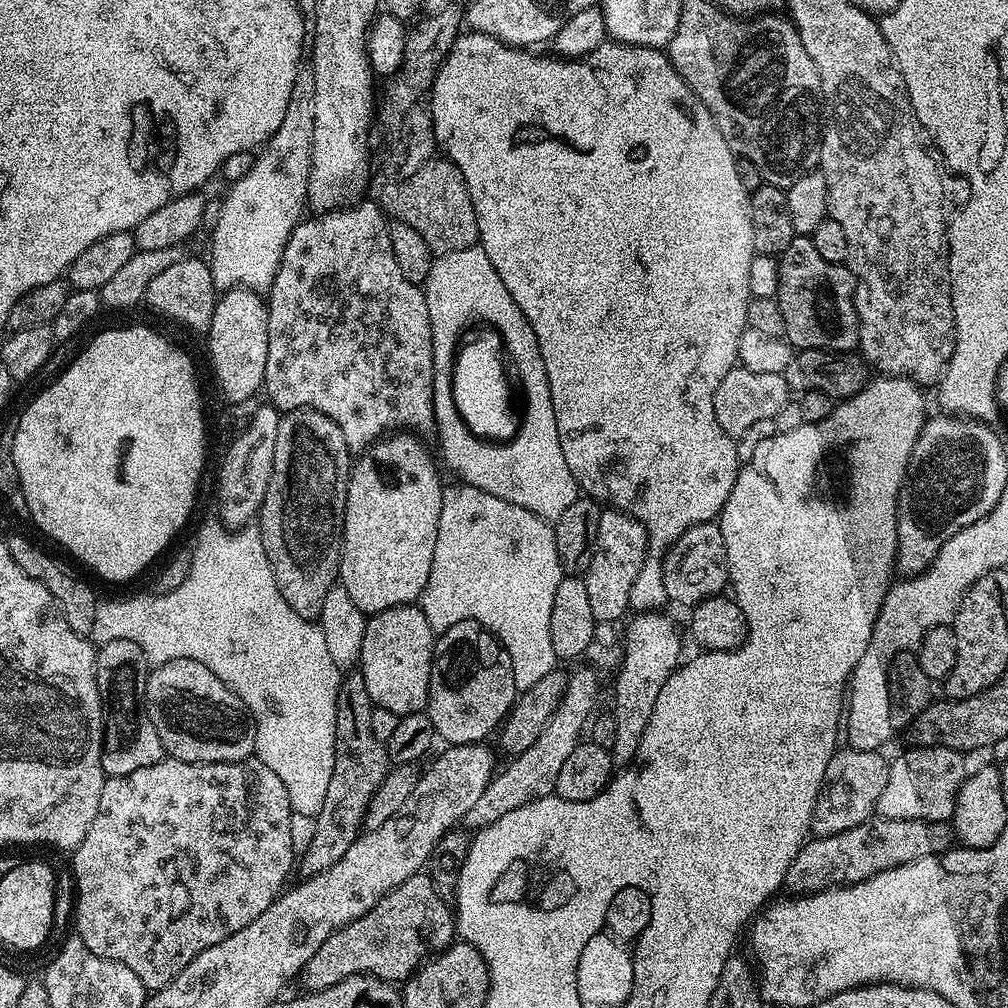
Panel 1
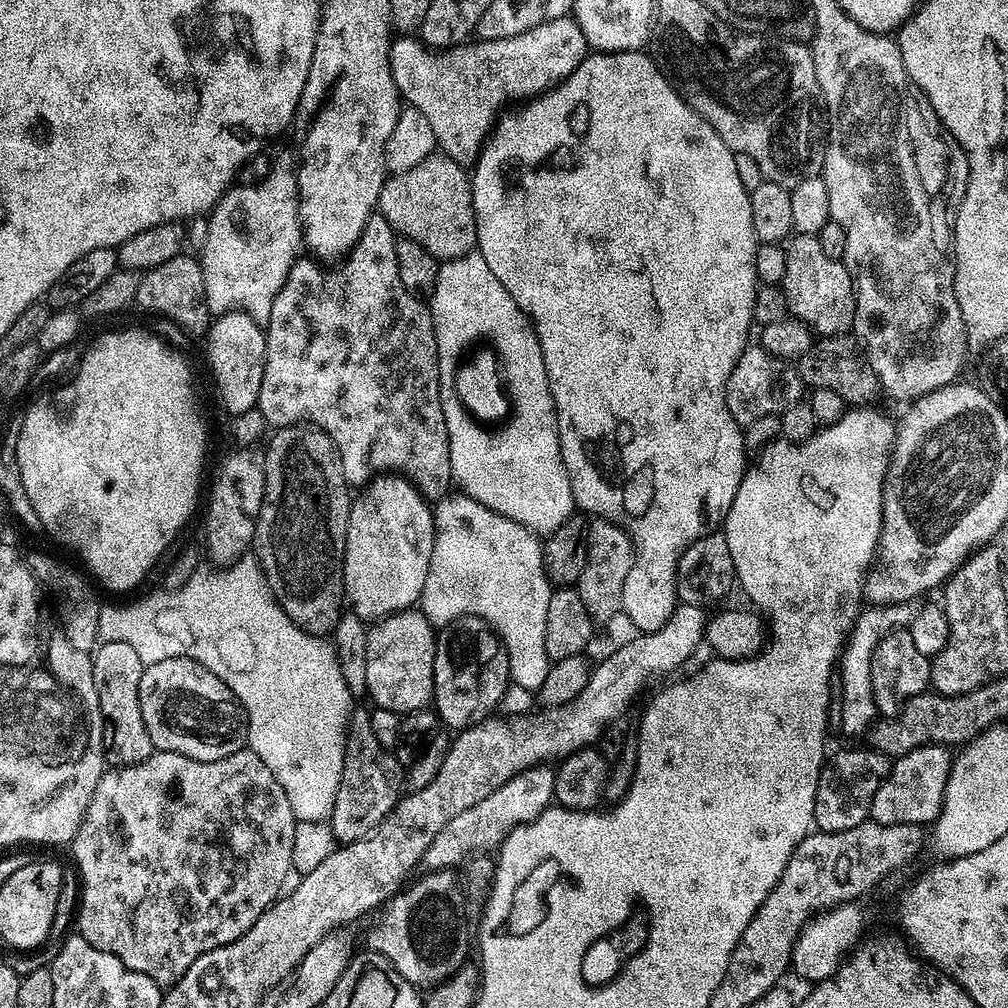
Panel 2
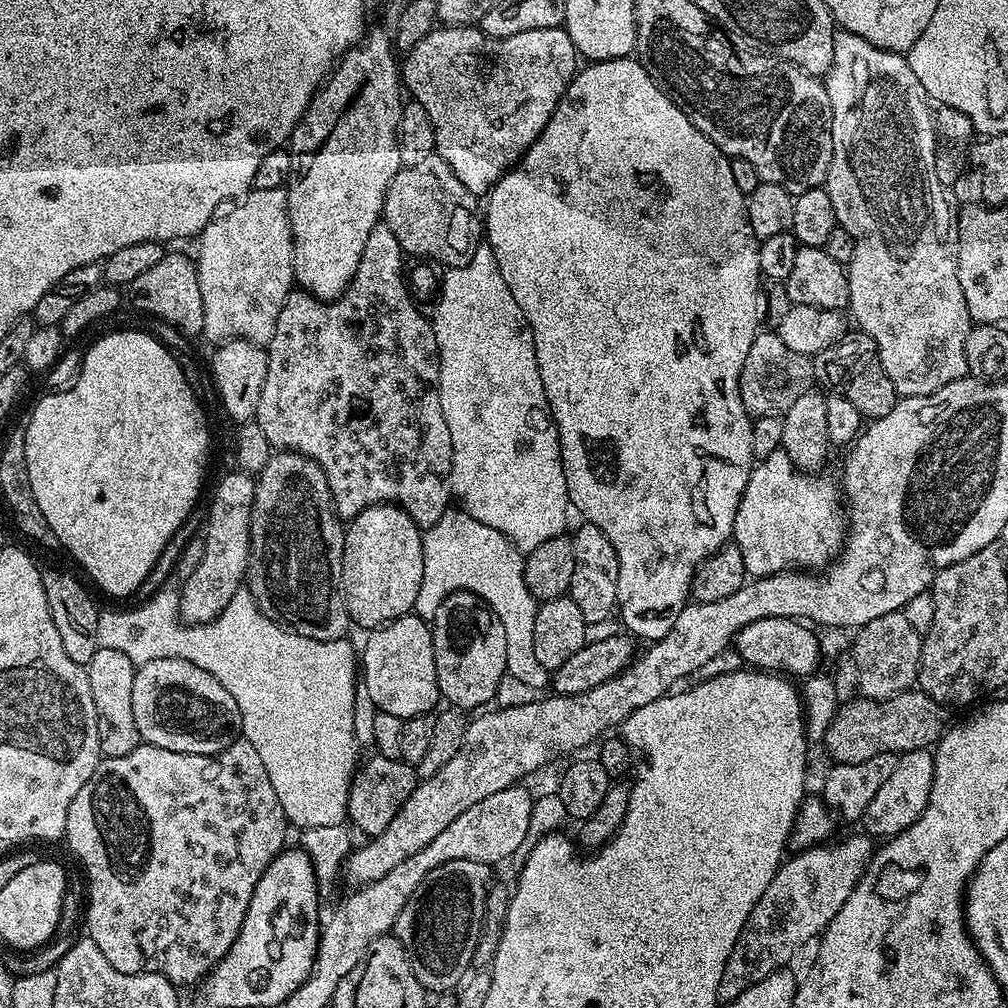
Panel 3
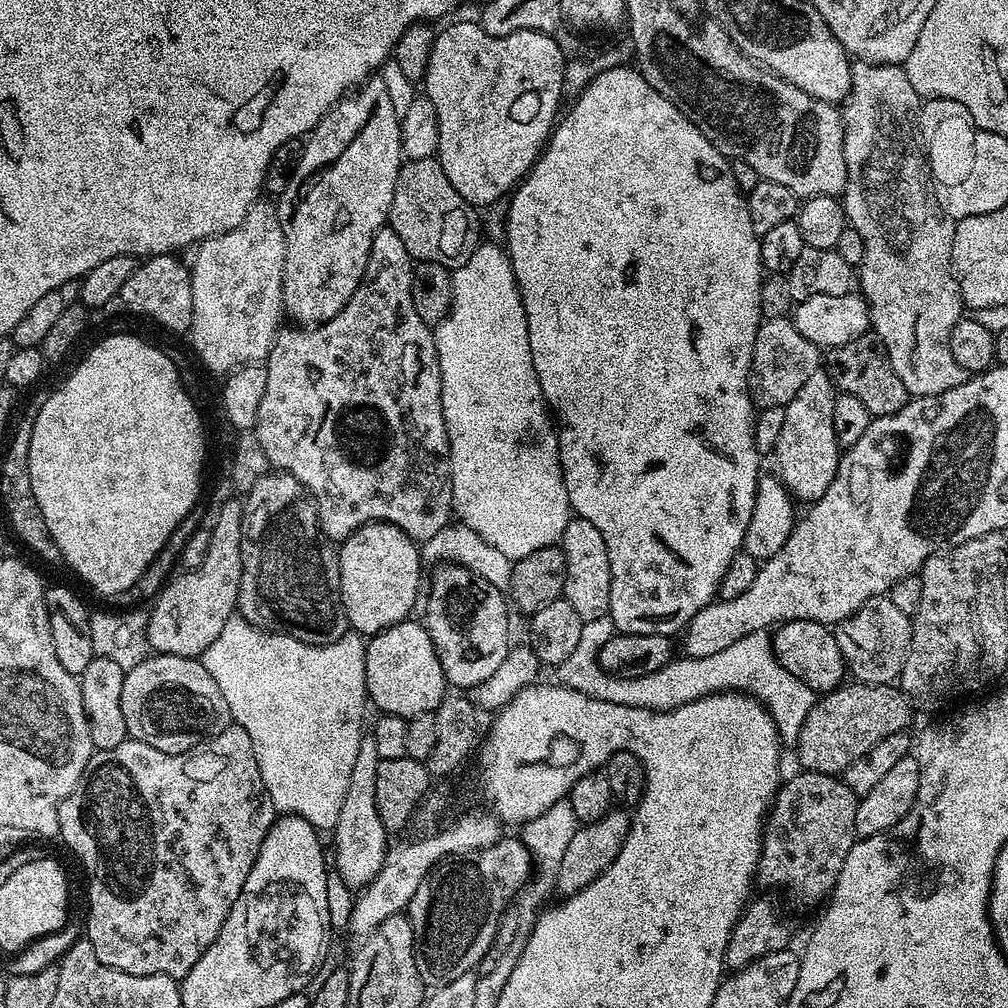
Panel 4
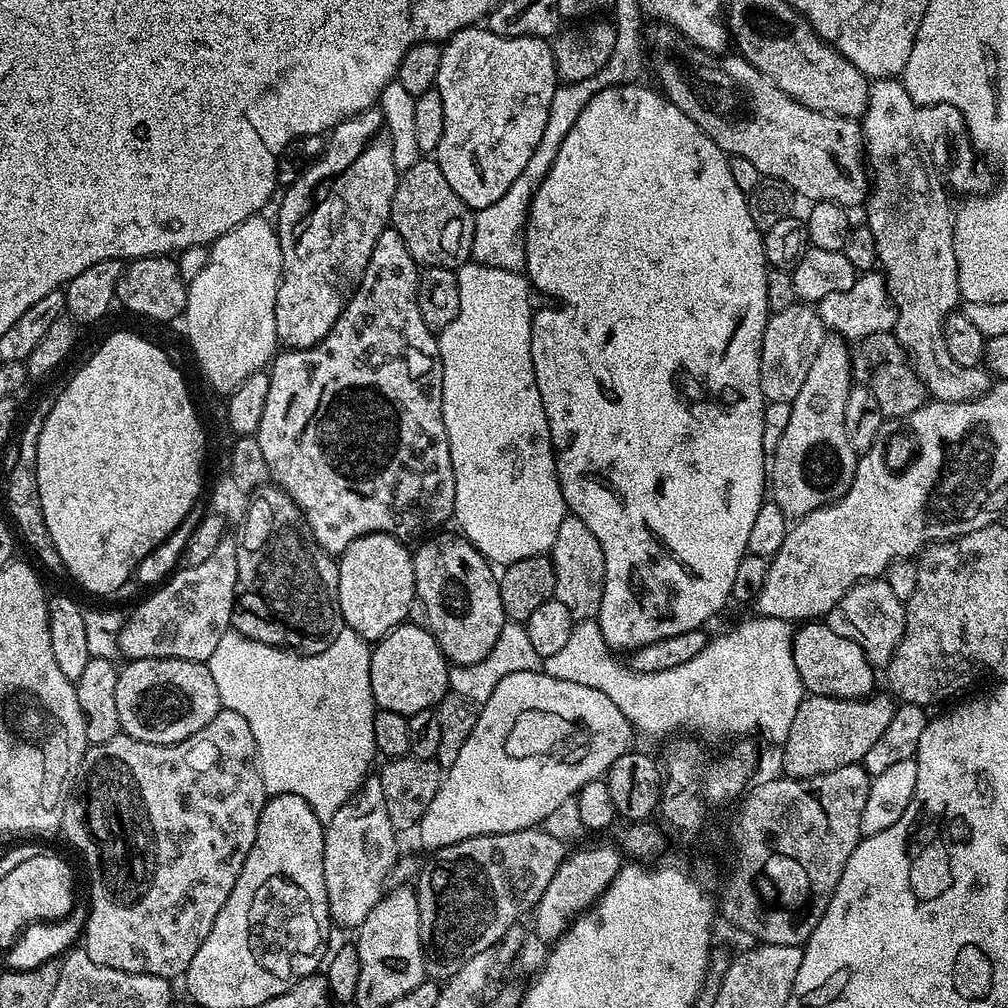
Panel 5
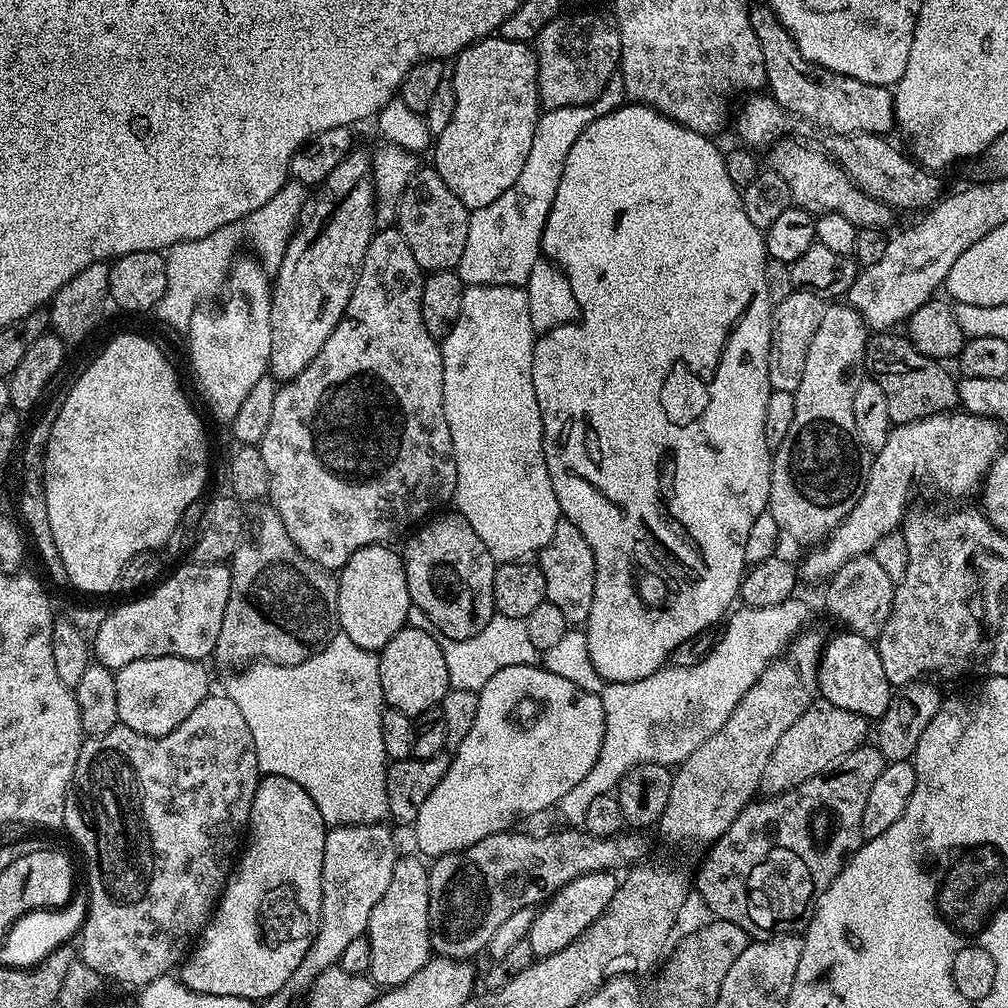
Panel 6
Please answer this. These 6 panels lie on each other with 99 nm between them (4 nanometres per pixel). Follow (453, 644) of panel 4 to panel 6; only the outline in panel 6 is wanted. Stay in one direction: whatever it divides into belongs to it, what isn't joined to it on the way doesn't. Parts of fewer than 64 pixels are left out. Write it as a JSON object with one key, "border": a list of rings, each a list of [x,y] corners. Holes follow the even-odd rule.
{"border":[[[437,515],[417,527],[407,537],[408,545],[402,548],[402,559],[412,604],[430,618],[440,636],[464,640],[473,638],[497,614],[494,574],[498,562],[490,550],[486,550],[486,542],[474,534],[474,526],[470,526],[464,516],[451,515]]]}

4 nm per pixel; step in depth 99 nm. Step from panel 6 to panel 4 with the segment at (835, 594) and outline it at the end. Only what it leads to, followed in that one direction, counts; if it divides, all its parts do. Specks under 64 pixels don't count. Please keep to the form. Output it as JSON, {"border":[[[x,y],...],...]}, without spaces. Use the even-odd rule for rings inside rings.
{"border":[[[873,598],[865,602],[857,612],[835,625],[834,635],[849,673],[857,681],[873,686],[888,686],[899,677],[904,656],[912,641],[912,622],[889,598]]]}

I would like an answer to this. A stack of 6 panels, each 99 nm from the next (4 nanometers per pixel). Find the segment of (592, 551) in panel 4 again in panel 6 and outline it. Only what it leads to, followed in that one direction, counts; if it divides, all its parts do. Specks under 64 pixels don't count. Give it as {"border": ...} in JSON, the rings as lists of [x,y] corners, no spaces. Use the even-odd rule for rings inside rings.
{"border":[[[561,518],[558,526],[554,526],[554,538],[540,549],[538,563],[542,578],[546,578],[546,599],[562,610],[562,618],[566,618],[569,626],[583,625],[590,614],[590,606],[594,606],[596,567],[590,542],[582,538],[582,530],[578,530],[574,522]]]}

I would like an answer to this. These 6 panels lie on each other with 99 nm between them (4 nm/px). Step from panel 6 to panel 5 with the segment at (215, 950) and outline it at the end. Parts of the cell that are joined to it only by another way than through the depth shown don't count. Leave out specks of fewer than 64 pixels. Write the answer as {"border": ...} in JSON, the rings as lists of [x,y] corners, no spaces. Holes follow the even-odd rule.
{"border":[[[298,794],[267,797],[258,818],[257,837],[230,890],[230,898],[226,898],[226,906],[222,906],[218,918],[214,918],[214,926],[206,942],[202,942],[198,954],[194,954],[188,967],[188,992],[194,999],[253,996],[253,1001],[259,1002],[282,994],[289,988],[289,981],[284,981],[278,973],[268,968],[262,968],[260,956],[255,960],[248,956],[248,912],[252,912],[252,904],[256,904],[256,888],[260,888],[260,884],[264,884],[272,872],[280,872],[280,876],[300,876],[300,880],[304,880],[304,892],[316,897],[319,907],[328,905],[324,881],[324,830],[321,817],[314,814],[306,798],[298,798]]]}

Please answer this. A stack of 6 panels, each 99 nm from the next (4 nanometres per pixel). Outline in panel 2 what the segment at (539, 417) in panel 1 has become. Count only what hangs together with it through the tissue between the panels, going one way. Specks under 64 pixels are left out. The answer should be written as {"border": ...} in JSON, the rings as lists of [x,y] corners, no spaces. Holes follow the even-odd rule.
{"border":[[[473,250],[468,255],[458,258],[457,260],[449,260],[440,264],[440,273],[438,274],[438,282],[436,290],[430,297],[430,311],[432,314],[432,323],[436,325],[436,345],[438,346],[438,358],[441,363],[448,363],[454,356],[460,356],[460,352],[465,346],[473,347],[480,341],[488,341],[493,344],[495,349],[500,352],[500,357],[504,360],[504,368],[507,378],[510,378],[510,386],[514,386],[513,401],[516,406],[516,416],[514,418],[514,426],[506,429],[506,434],[482,434],[476,427],[470,426],[468,416],[464,412],[460,412],[460,404],[458,403],[458,394],[454,394],[454,385],[452,379],[446,374],[440,378],[440,401],[442,402],[442,410],[446,418],[448,428],[448,441],[450,442],[450,466],[452,467],[452,479],[457,485],[461,484],[463,495],[474,498],[482,506],[486,506],[490,510],[497,512],[499,516],[510,518],[516,524],[520,524],[523,528],[528,529],[533,534],[550,534],[554,530],[558,530],[558,526],[562,526],[569,520],[574,512],[574,501],[572,498],[572,483],[568,477],[568,471],[564,465],[562,458],[562,450],[560,449],[560,427],[556,421],[556,403],[552,397],[550,390],[550,382],[546,374],[546,362],[542,358],[542,346],[536,337],[536,331],[532,329],[532,322],[525,316],[522,309],[518,306],[518,302],[514,302],[514,298],[506,290],[506,286],[502,286],[502,282],[498,282],[498,278],[494,278],[490,266],[486,266],[486,258],[480,256],[479,251]]]}

